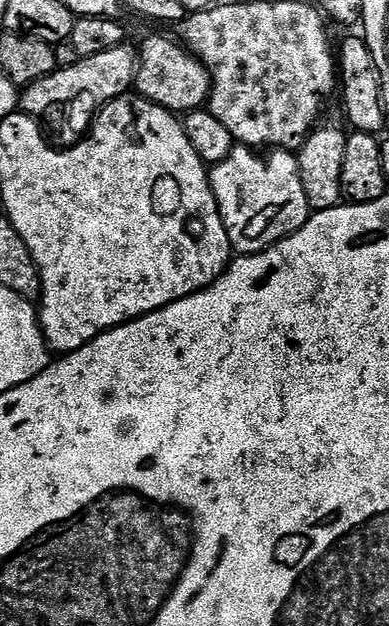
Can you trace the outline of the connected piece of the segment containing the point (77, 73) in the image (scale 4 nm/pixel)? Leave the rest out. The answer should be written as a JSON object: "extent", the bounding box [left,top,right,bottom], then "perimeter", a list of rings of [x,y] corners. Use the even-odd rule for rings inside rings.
{"extent":[18,42,137,138],"perimeter":[[[124,42],[119,45],[119,47],[114,48],[113,50],[105,50],[105,54],[93,54],[92,56],[84,56],[82,58],[76,59],[74,62],[76,64],[71,64],[66,68],[66,66],[60,66],[56,68],[53,74],[49,74],[45,78],[41,78],[33,82],[32,84],[26,85],[22,89],[20,98],[19,98],[19,105],[18,107],[22,109],[22,111],[26,112],[28,116],[35,117],[36,120],[39,121],[40,125],[46,126],[47,124],[49,127],[52,128],[53,131],[56,132],[59,136],[75,136],[71,138],[79,138],[84,135],[90,129],[98,111],[100,108],[105,107],[110,100],[117,99],[118,96],[125,96],[128,95],[129,89],[134,85],[135,82],[135,69],[137,67],[137,52],[134,47],[130,48],[130,43]]]}

